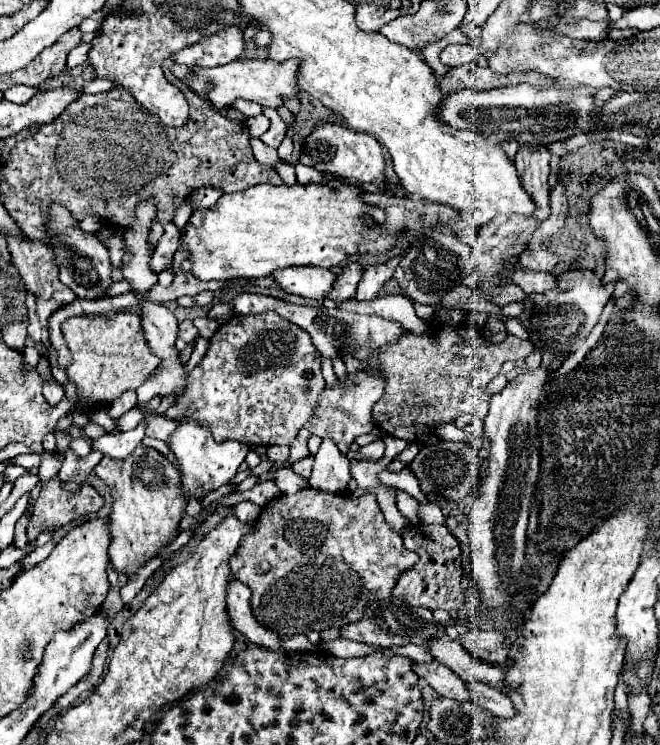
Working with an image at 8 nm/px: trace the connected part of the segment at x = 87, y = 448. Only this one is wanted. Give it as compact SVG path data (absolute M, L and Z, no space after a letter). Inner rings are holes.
M83 434L77 439L74 439L69 448L73 450L79 456L86 456L92 451L92 444L90 439Z

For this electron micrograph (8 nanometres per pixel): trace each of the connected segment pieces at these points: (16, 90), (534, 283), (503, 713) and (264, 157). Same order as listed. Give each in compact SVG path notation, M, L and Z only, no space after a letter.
M12 86L10 90L4 92L4 98L12 100L12 102L26 102L38 92L42 92L42 90L40 88L30 88L30 86Z
M512 260L512 272L506 272L508 278L512 282L516 282L526 294L534 294L534 292L546 292L550 288L556 288L556 278L548 272L520 272L520 268L516 268L516 260Z
M480 682L468 684L468 686L472 688L472 700L480 708L492 712L494 716L498 716L498 718L512 718L512 716L518 714L516 708L512 706L512 698L510 696L506 696L502 692L496 692L494 688L488 688L486 684L480 684Z
M252 138L252 140L250 140L250 144L252 144L252 150L254 150L256 160L258 160L262 166L274 168L278 162L282 162L282 160L280 160L280 156L278 156L278 152L276 152L276 148L266 146L260 138Z

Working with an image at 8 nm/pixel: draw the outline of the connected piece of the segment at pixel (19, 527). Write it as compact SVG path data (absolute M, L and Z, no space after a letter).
M30 508L26 510L26 514L16 524L16 536L14 536L16 548L26 548L26 544L28 544L28 538L26 538L26 526L28 526L28 522L30 522Z

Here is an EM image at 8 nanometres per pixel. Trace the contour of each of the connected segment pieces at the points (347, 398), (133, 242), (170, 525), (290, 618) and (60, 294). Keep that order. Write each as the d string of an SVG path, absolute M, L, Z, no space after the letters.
M358 372L356 376L348 376L346 388L336 386L336 388L324 388L324 396L320 396L320 404L316 406L316 412L312 416L312 434L324 438L330 436L336 440L340 452L346 456L350 450L350 444L354 442L356 436L368 434L374 424L370 418L374 402L382 396L384 390L384 378L380 374L368 374L368 372Z
M152 200L140 202L136 208L136 222L132 228L128 228L122 236L126 240L126 256L124 256L124 278L132 284L136 292L146 292L152 284L156 284L156 274L150 270L150 246L146 244L150 222L154 216L154 204Z
M140 444L124 460L104 456L96 466L96 474L106 482L114 496L110 514L110 526L114 534L110 544L110 562L118 574L124 574L130 580L180 534L180 520L188 502L182 494L180 470L154 448Z
M306 488L294 496L280 494L264 506L256 528L242 540L236 556L232 556L230 570L236 580L252 590L254 616L280 636L294 636L308 634L308 628L322 632L332 626L344 628L350 622L362 620L368 604L388 600L398 576L416 562L416 552L404 548L402 536L384 522L376 496L364 494L350 498L346 494Z
M6 236L8 240L8 250L12 254L12 262L20 272L22 284L24 288L28 288L28 296L26 296L26 306L28 306L28 318L30 318L30 326L28 326L28 336L34 338L36 342L44 342L46 350L42 354L50 354L50 344L48 344L48 318L54 310L58 310L60 306L76 300L74 292L60 282L60 270L58 264L52 262L54 254L46 244L40 244L36 240L28 240L28 238L18 238L18 236Z

